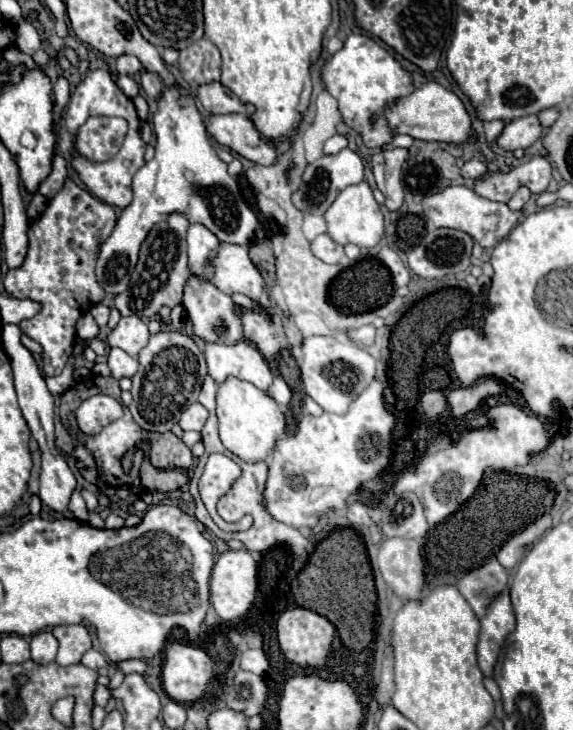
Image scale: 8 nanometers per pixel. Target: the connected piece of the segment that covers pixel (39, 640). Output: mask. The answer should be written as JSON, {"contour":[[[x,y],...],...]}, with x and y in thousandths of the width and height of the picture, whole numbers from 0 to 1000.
{"contour":[[[75,863],[54,874],[54,904],[68,910],[89,910],[99,896],[99,877],[86,863]]]}

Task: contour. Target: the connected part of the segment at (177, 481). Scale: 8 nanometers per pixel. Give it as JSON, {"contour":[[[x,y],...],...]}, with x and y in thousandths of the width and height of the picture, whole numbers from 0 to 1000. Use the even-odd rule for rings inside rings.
{"contour":[[[260,627],[250,630],[246,636],[246,663],[250,671],[260,674],[302,674],[312,671],[316,666],[323,666],[330,660],[326,647],[309,644],[309,641],[295,641],[295,644],[277,644],[271,638],[264,638]]]}

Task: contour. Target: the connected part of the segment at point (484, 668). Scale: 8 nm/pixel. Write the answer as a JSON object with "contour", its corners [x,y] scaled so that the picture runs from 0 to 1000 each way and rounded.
{"contour":[[[874,814],[860,822],[850,841],[839,847],[839,868],[832,882],[832,901],[839,921],[857,929],[860,912],[867,907],[871,890],[878,888],[878,879],[885,868],[899,863],[899,841],[892,833],[888,814]]]}

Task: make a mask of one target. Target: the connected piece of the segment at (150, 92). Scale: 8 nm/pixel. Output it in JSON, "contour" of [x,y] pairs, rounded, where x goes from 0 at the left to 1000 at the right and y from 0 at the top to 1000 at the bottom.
{"contour":[[[250,99],[250,101],[246,101],[246,121],[253,123],[253,129],[257,129],[264,137],[277,137],[277,134],[281,134],[284,115],[281,115],[281,107],[277,107],[274,101]]]}

